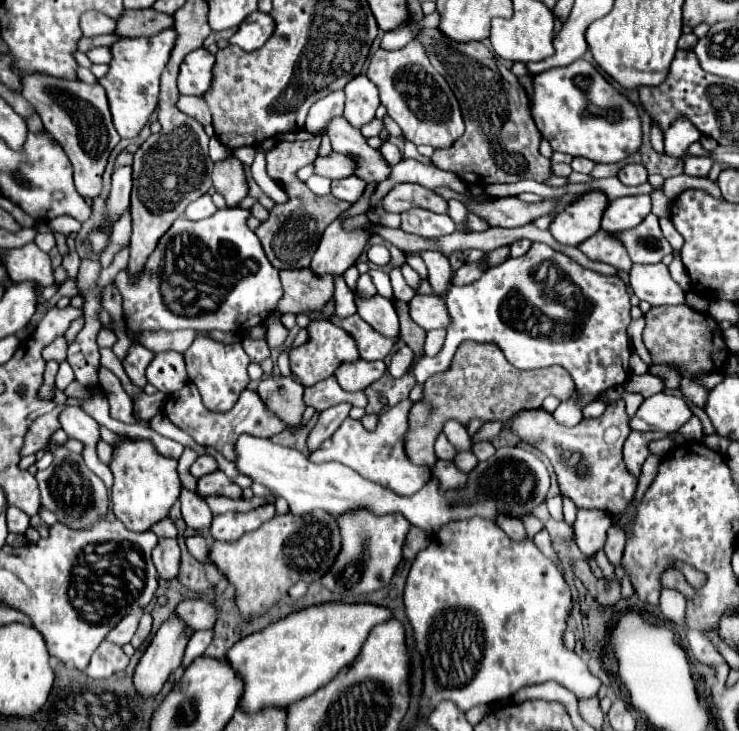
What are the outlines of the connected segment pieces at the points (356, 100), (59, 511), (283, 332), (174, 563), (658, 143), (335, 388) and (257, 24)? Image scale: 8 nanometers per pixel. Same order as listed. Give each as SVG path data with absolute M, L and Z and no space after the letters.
M358 76L354 80L348 82L348 86L344 88L346 92L346 108L344 108L344 118L354 126L354 128L362 128L364 124L374 120L376 108L380 106L380 98L378 98L378 88L366 78L366 76Z
M58 448L54 452L54 462L50 468L36 472L36 482L42 494L42 506L54 512L58 522L72 530L86 530L94 526L94 522L106 516L110 508L108 490L104 482L86 468L82 454L76 456L66 448Z
M272 314L272 316L264 322L264 328L266 328L266 332L268 332L268 346L270 346L270 348L280 346L280 344L286 340L286 336L288 336L288 330L286 330L284 324L276 318L276 314Z
M160 538L154 548L152 562L158 570L158 576L164 580L174 580L180 570L180 548L174 538Z
M651 122L650 126L650 142L656 152L660 154L665 153L663 132L660 130L658 124L654 122Z
M326 378L310 388L304 390L304 404L306 406L312 406L318 414L338 402L346 402L346 400L352 400L354 406L360 406L360 408L366 408L368 404L368 398L364 396L364 392L358 392L358 394L346 394L338 382L334 382L334 378Z
M252 12L230 38L230 44L240 46L242 50L258 50L274 32L274 20L268 14Z

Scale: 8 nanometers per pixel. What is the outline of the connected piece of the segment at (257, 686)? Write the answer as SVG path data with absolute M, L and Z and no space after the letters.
M328 602L292 612L266 626L262 632L242 638L242 642L236 642L230 648L230 654L226 654L244 680L240 710L258 712L266 706L286 708L326 686L340 668L358 656L370 630L390 616L392 610L378 604Z

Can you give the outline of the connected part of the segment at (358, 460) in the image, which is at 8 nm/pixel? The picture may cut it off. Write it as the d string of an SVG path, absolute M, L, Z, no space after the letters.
M402 400L394 408L386 408L380 414L378 428L374 432L364 430L360 420L346 418L346 422L342 422L342 426L326 442L322 442L322 446L316 452L310 454L310 460L312 462L336 460L350 466L358 474L364 474L366 480L378 482L394 490L396 494L406 494L406 496L414 494L418 488L422 488L428 482L430 470L422 470L422 466L414 466L412 462L406 462L406 454L402 450L400 440L402 434L406 434L406 412L410 410L410 406L412 406L410 400Z

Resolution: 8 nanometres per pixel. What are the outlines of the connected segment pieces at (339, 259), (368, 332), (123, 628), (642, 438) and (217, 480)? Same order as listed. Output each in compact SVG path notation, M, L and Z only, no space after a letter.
M334 220L326 228L318 244L318 250L312 256L310 264L312 274L316 276L344 274L364 250L368 238L370 238L368 232L346 232L342 228L342 220Z
M354 314L350 318L344 318L344 320L334 316L332 322L336 326L340 326L340 328L344 328L356 340L358 354L366 362L384 360L392 352L392 348L396 344L396 338L384 338L374 328L370 328L358 314Z
M136 614L124 616L124 618L118 622L118 626L116 626L114 630L110 630L110 634L106 636L106 640L114 642L114 644L118 644L118 646L128 644L128 642L132 640L136 628L138 628L138 622L140 622L140 618L138 618Z
M630 432L630 436L624 442L624 462L634 476L640 474L640 468L642 468L646 456L650 454L648 444L666 436L667 434L661 432Z
M216 470L214 474L206 474L206 476L202 476L198 480L198 494L200 496L224 494L228 498L240 498L242 496L242 490L222 470Z

